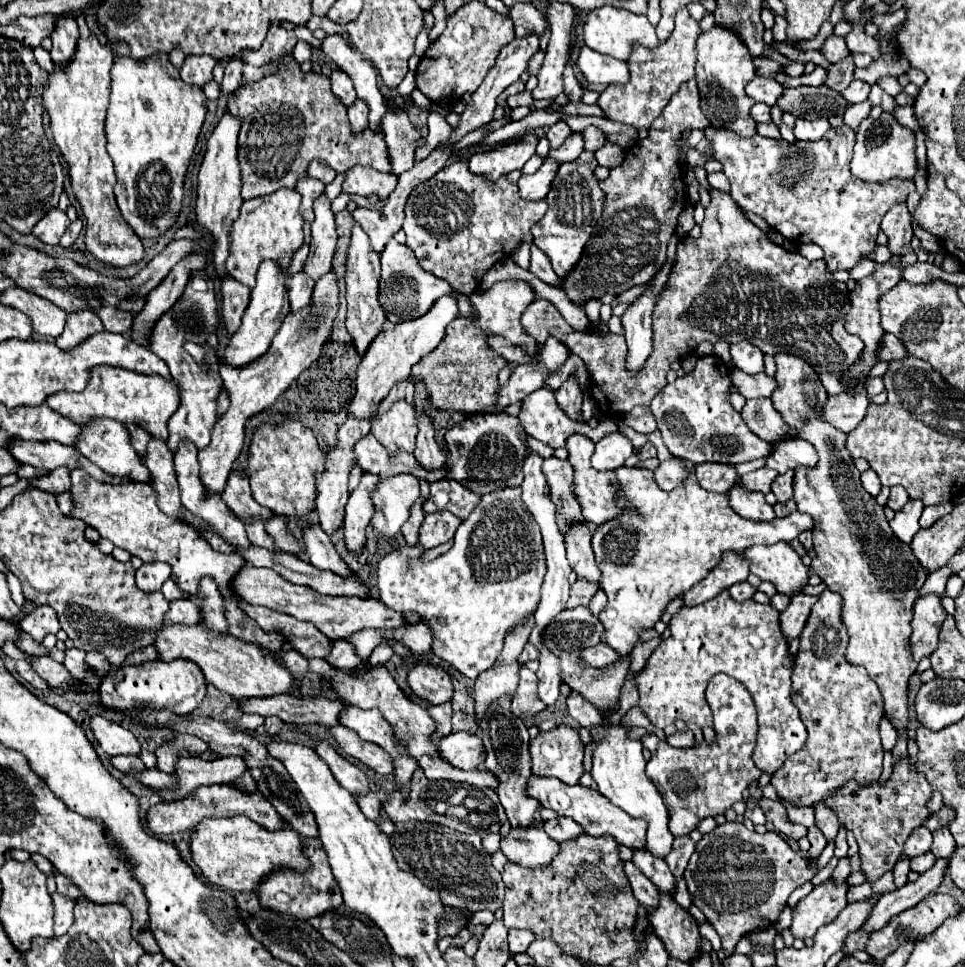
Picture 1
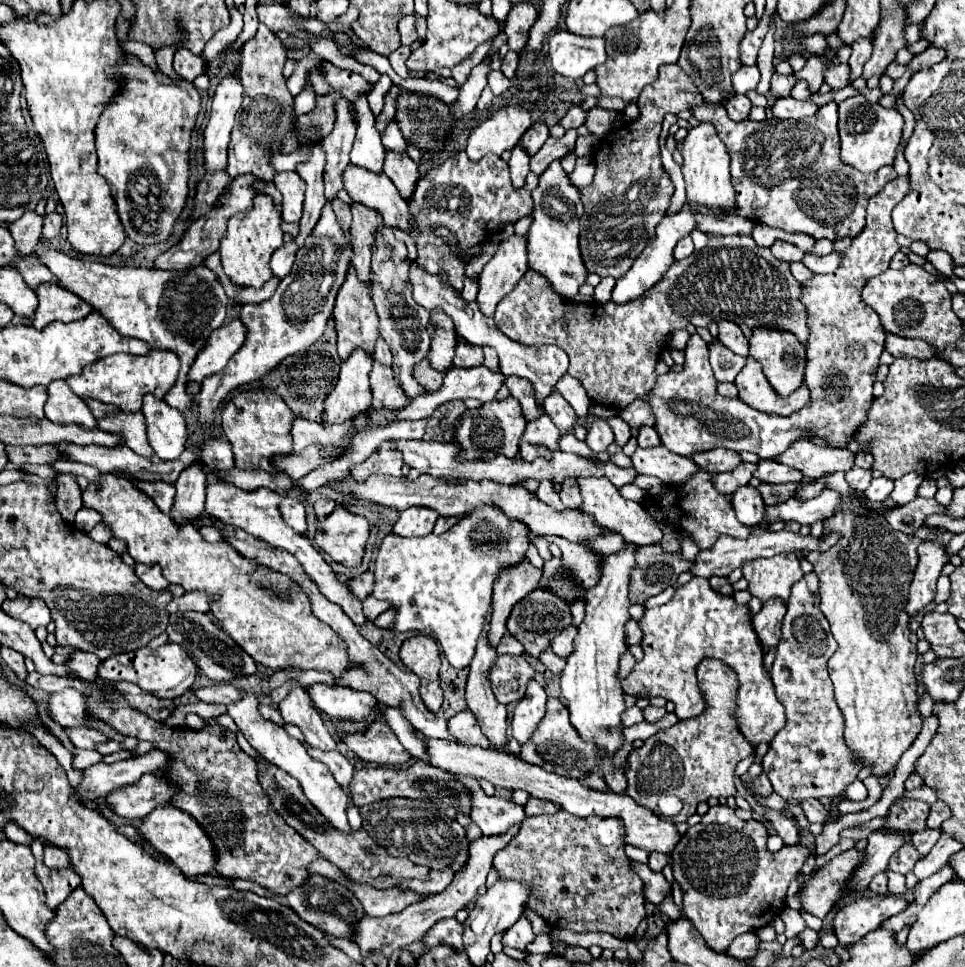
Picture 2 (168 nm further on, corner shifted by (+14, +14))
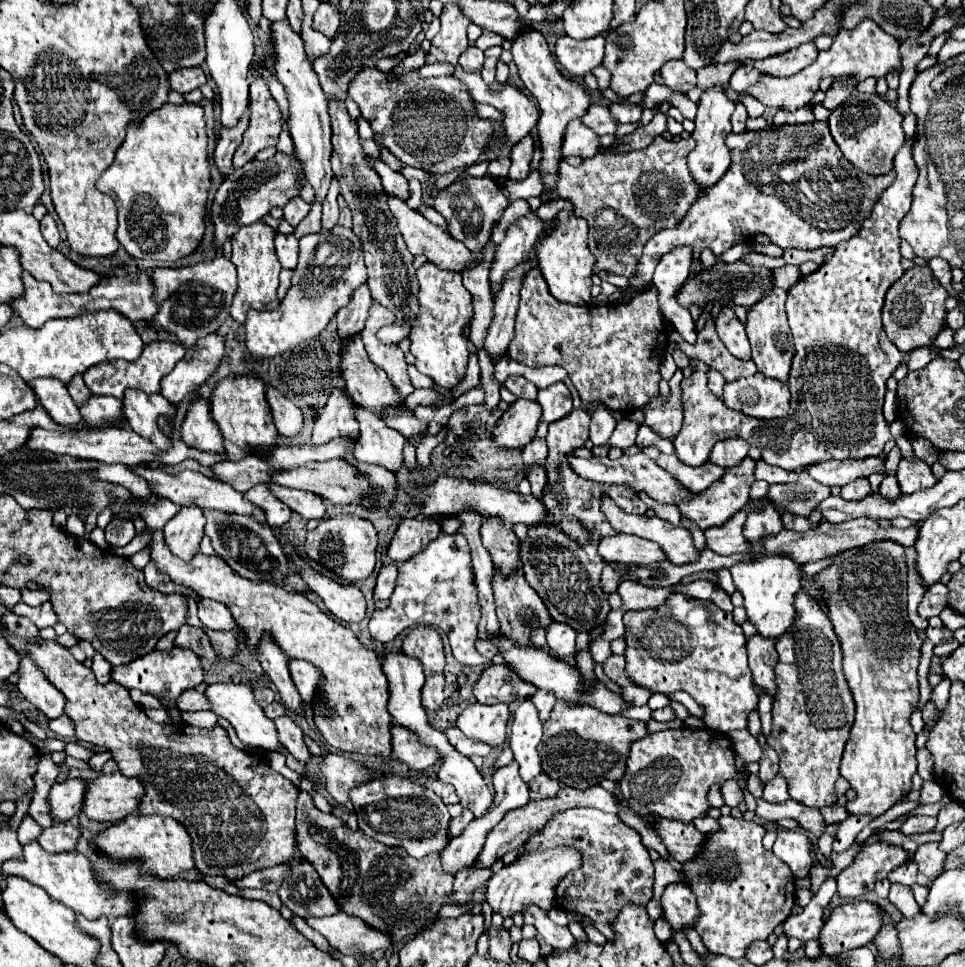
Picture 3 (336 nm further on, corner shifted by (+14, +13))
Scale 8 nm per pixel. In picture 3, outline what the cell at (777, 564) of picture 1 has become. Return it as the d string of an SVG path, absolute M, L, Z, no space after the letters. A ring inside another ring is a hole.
M772 556L772 558L760 558L760 562L752 564L734 564L730 572L736 588L744 596L744 608L748 620L756 626L756 630L768 638L778 638L780 634L784 634L794 618L794 606L792 606L794 594L796 590L800 590L798 564L788 558Z

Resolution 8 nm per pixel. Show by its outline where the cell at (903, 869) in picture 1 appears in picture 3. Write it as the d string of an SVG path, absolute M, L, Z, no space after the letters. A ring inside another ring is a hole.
M892 884L890 888L890 902L896 904L896 908L906 916L906 918L914 918L920 914L920 906L914 900L914 894L908 886L900 886L900 884Z

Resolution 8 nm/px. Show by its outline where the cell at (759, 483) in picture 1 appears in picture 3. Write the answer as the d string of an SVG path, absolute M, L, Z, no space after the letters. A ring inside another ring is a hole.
M744 458L744 462L740 466L728 468L724 472L724 476L718 482L714 482L710 488L706 488L700 494L692 494L690 498L684 498L682 502L676 502L676 506L682 512L682 516L686 516L692 522L696 522L702 530L706 530L710 526L720 526L734 512L742 510L748 504L748 500L750 500L748 492L750 492L750 484L752 482L754 482L754 460L752 458Z

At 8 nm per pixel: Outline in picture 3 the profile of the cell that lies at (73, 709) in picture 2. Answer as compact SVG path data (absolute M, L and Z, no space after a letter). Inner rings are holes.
M22 656L18 674L20 674L18 690L28 702L32 702L50 720L52 718L60 718L64 714L64 708L66 708L64 694L60 690L56 690L44 678L44 674L40 674L40 670L36 670L36 666L34 666L34 662L30 658Z

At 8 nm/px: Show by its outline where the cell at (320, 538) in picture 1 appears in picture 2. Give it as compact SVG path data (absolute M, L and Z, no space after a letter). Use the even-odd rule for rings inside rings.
M286 497L284 501L280 501L280 515L294 531L306 533L306 513L304 513L302 503L298 503L292 497Z

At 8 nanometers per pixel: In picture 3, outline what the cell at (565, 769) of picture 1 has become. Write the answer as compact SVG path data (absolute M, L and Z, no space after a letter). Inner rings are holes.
M556 700L550 718L544 722L544 738L538 746L542 770L552 780L572 788L588 788L600 784L604 778L618 782L624 774L624 762L632 742L646 734L646 722L604 714L588 704Z

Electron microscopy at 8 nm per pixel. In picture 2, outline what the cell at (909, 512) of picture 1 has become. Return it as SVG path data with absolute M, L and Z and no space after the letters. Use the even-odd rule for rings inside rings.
M906 473L904 477L896 479L894 481L894 491L892 491L892 499L898 503L898 505L906 505L910 501L914 501L918 497L918 487L922 483L924 475L918 475L918 473Z

